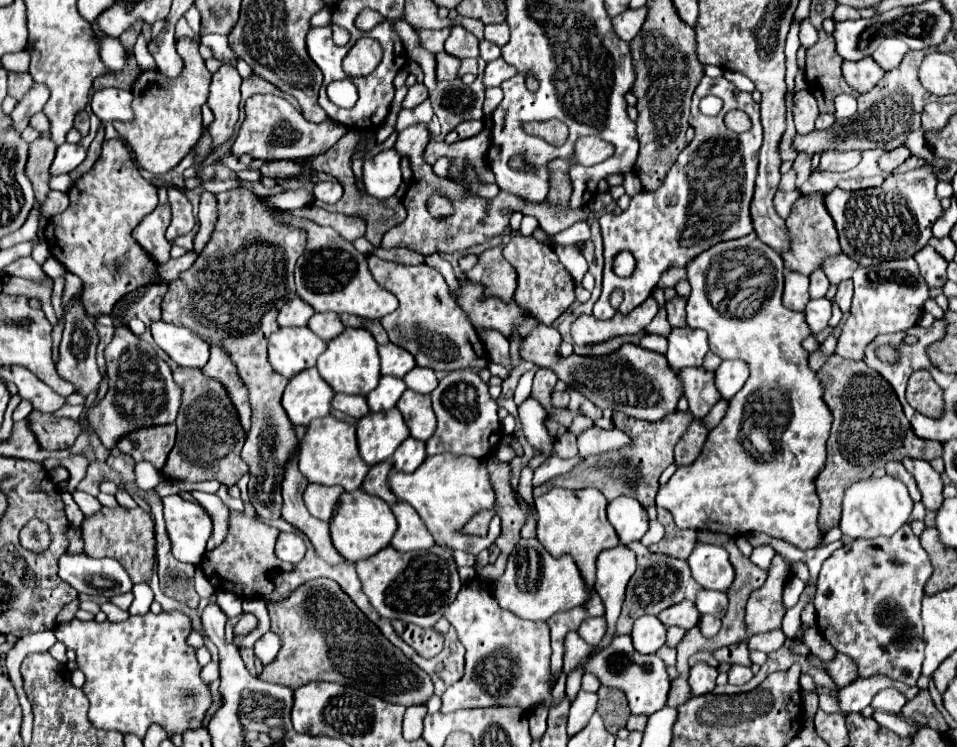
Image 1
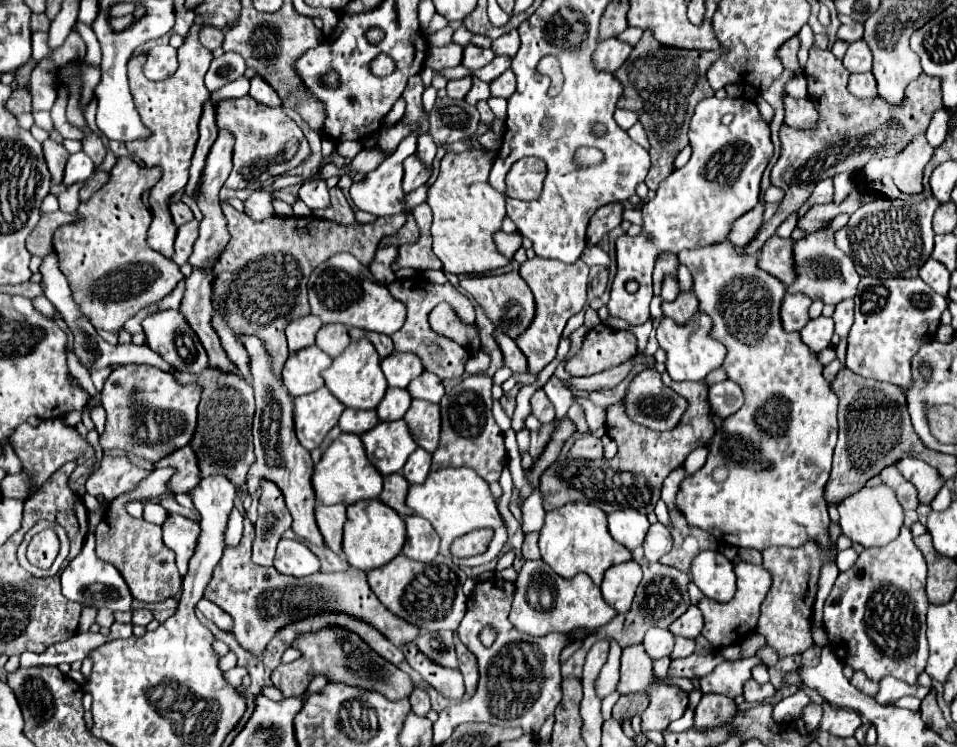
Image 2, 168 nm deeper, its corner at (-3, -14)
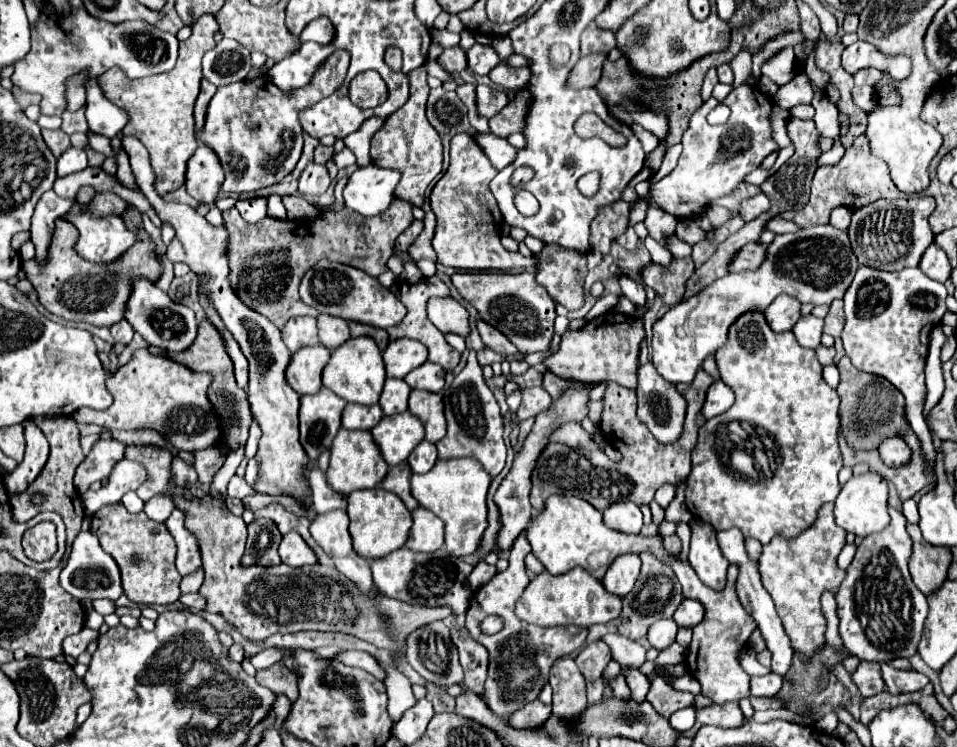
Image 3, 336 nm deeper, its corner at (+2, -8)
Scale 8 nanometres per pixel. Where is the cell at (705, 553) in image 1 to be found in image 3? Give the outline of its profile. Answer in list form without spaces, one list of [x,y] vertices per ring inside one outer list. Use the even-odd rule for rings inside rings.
[[[698,518],[690,520],[690,528],[692,540],[688,560],[692,568],[704,584],[714,590],[722,590],[726,584],[726,570],[730,562],[720,552],[720,546],[716,542],[716,530]]]

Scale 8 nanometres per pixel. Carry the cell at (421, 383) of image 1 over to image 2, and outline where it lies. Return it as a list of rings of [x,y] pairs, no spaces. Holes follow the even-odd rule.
[[[423,372],[419,378],[415,378],[409,386],[407,386],[411,398],[419,398],[419,400],[427,400],[427,402],[439,402],[445,394],[441,380],[431,374],[431,372]]]

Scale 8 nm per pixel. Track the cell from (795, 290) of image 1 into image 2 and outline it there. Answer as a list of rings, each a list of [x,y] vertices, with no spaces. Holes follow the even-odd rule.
[[[785,294],[781,306],[781,322],[787,332],[799,332],[811,318],[809,318],[811,298],[805,294]]]

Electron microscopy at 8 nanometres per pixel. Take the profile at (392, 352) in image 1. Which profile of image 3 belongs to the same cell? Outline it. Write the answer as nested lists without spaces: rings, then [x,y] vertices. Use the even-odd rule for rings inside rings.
[[[400,338],[390,342],[382,356],[386,362],[388,378],[404,378],[410,370],[418,368],[428,360],[428,350],[418,340]]]

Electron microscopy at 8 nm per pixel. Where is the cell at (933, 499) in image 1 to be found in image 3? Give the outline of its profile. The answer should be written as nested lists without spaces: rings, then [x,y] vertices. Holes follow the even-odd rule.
[[[890,436],[890,438],[882,440],[882,444],[878,446],[878,452],[886,466],[904,466],[912,454],[900,436]]]

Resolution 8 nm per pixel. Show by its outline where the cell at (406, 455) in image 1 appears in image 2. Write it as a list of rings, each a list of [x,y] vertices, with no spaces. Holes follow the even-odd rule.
[[[417,448],[405,462],[401,474],[403,478],[407,478],[409,484],[421,484],[429,474],[429,466],[431,466],[431,454],[425,452],[423,448]]]

